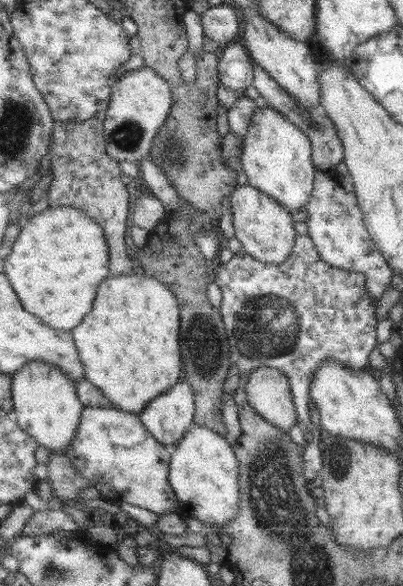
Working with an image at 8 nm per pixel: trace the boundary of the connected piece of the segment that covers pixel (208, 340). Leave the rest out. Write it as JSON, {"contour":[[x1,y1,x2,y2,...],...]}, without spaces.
{"contour":[[180,197,178,212,166,214,166,218,149,233,148,241,137,251,140,266,148,276,161,280,172,292,178,295,181,308,182,356,186,380,192,385,195,394,195,422,200,426,214,429,220,436,228,437,229,430,223,417,224,382,228,380,231,365,231,348,225,329,225,321,219,308,212,307,206,288,215,279,206,276,208,259,195,243,195,234,213,227,214,220,204,211,192,206]]}

